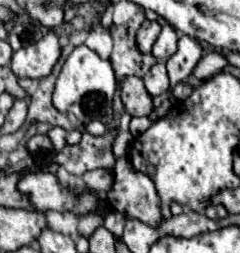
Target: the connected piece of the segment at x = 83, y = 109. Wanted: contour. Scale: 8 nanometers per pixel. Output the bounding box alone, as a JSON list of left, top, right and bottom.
[54,46,116,122]

